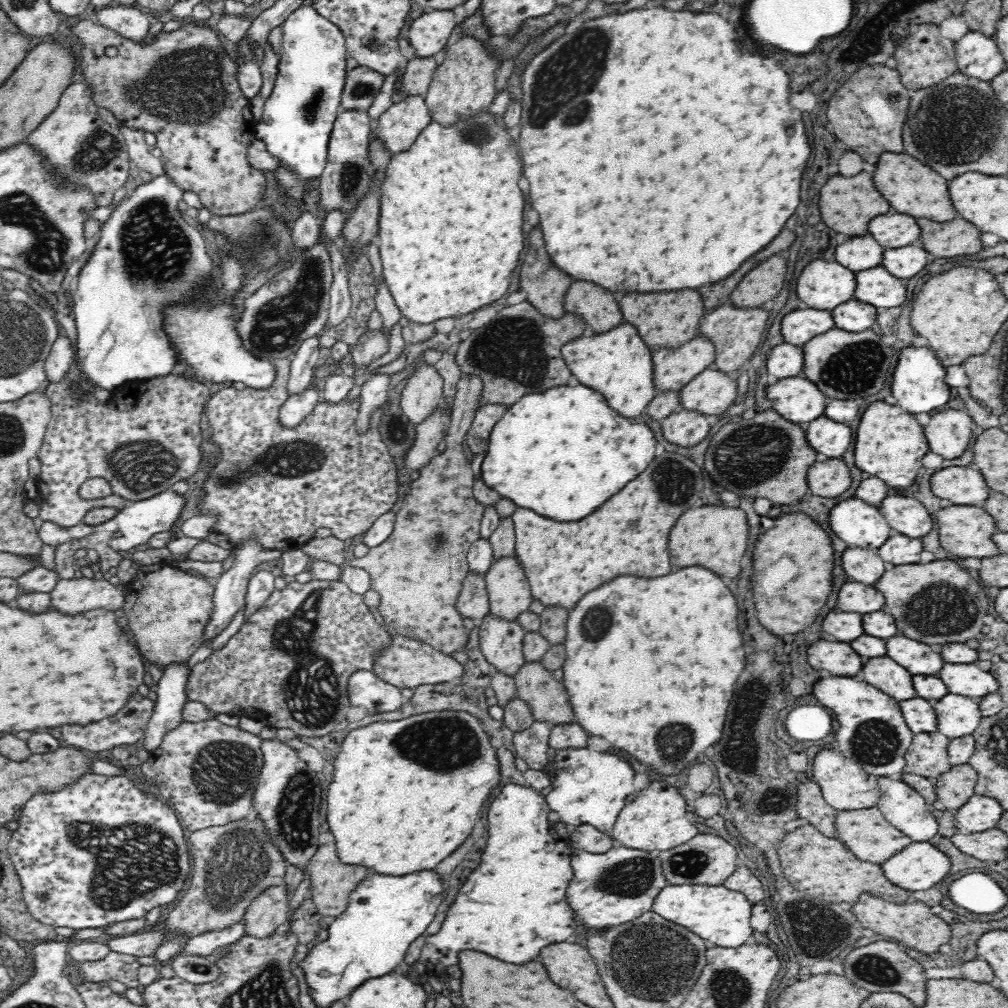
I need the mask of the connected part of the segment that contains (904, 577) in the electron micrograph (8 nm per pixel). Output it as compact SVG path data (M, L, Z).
M936 559L928 563L894 566L884 572L874 588L886 596L886 612L894 616L898 630L924 644L968 642L976 634L981 634L984 616L990 608L990 600L980 582L952 560Z

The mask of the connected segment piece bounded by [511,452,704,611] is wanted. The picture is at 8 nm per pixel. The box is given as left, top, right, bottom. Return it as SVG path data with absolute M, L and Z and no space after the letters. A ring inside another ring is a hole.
M664 452L662 456L654 459L654 462L648 466L648 470L642 472L642 476L628 482L618 496L614 495L612 500L608 500L606 504L602 504L602 508L598 508L598 512L593 512L580 522L562 524L537 515L528 508L517 508L511 516L516 539L513 556L518 559L520 569L528 579L532 600L539 600L544 608L560 607L571 611L584 594L596 590L598 586L610 582L616 576L632 574L640 578L656 578L656 576L670 574L672 572L670 554L666 552L668 534L676 524L676 520L686 510L698 506L702 488L704 488L704 478L700 466L696 466L686 456Z

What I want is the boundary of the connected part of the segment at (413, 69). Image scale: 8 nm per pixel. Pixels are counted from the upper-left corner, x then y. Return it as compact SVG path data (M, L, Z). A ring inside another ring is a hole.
M439 57L409 60L401 76L401 86L396 90L405 99L409 96L424 96L432 82L434 72L438 66Z

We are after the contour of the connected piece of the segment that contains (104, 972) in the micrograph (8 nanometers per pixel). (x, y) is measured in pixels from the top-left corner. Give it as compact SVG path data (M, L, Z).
M110 951L103 959L81 962L77 967L77 974L84 983L120 980L127 988L141 989L138 980L139 966L135 956Z

